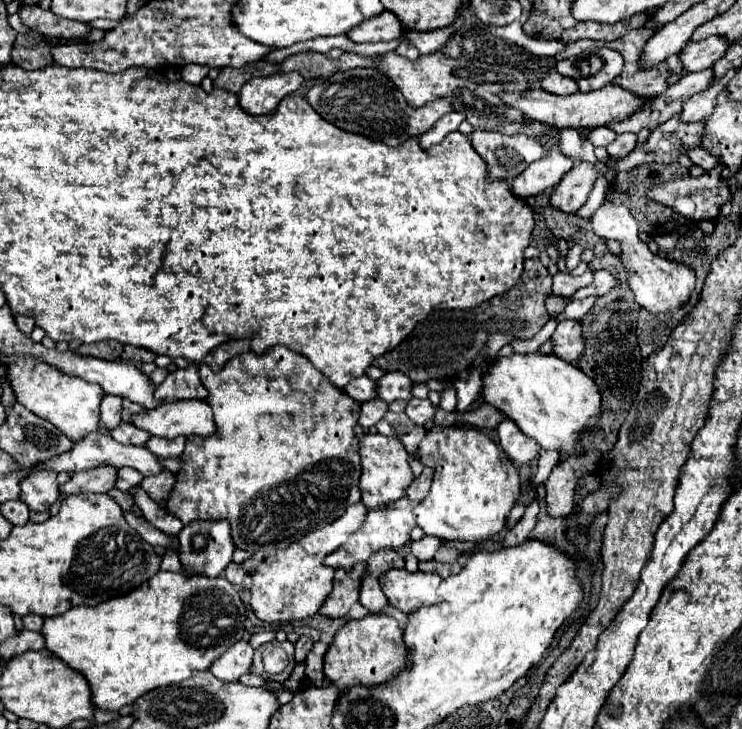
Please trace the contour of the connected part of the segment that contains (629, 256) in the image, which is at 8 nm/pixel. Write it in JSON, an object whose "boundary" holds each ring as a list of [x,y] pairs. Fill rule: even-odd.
{"boundary":[[[605,202],[593,216],[593,232],[601,238],[613,238],[621,244],[621,264],[627,270],[627,284],[635,294],[635,300],[649,312],[661,314],[661,312],[675,312],[677,308],[683,306],[683,302],[691,296],[695,288],[695,272],[691,266],[669,260],[669,258],[659,258],[651,254],[647,244],[639,238],[637,232],[637,222],[631,216],[631,212],[623,206],[615,206],[611,202]]]}

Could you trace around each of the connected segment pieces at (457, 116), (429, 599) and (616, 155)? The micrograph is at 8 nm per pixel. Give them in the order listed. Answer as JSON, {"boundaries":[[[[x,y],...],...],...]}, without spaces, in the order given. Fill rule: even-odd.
{"boundaries":[[[[451,112],[451,114],[445,114],[429,132],[425,132],[421,138],[419,138],[419,144],[423,150],[429,150],[433,144],[441,142],[449,132],[457,130],[459,124],[465,120],[465,114],[461,112]]],[[[387,570],[379,576],[381,590],[385,592],[391,606],[399,608],[405,614],[415,612],[423,604],[433,604],[437,600],[437,586],[441,578],[433,574],[423,572],[407,572],[403,570]]],[[[619,134],[609,146],[605,146],[605,150],[613,160],[619,160],[625,158],[635,148],[635,142],[637,142],[635,134]]]]}

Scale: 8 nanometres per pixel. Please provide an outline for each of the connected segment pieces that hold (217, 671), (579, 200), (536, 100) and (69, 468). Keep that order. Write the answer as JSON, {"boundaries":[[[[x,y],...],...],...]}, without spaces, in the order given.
{"boundaries":[[[[241,640],[237,644],[233,644],[221,658],[217,658],[217,662],[213,662],[213,666],[209,666],[209,672],[215,678],[219,678],[221,682],[235,682],[243,674],[249,672],[253,652],[255,650],[247,642]]],[[[579,162],[575,164],[557,184],[557,188],[551,192],[551,206],[565,212],[573,214],[577,212],[585,202],[589,192],[593,190],[593,182],[597,174],[605,174],[607,166],[605,164],[589,164],[589,162]]],[[[533,86],[523,92],[501,92],[501,100],[523,112],[525,118],[539,120],[543,124],[553,124],[559,128],[597,128],[597,126],[607,126],[611,122],[621,122],[623,118],[629,118],[637,108],[647,104],[649,100],[645,98],[635,98],[631,92],[621,90],[619,86],[605,86],[595,92],[577,92],[573,96],[553,96],[539,86]]],[[[99,432],[89,434],[89,438],[81,438],[81,442],[75,442],[75,446],[71,446],[71,450],[67,450],[65,454],[57,454],[57,458],[51,458],[49,462],[41,462],[41,466],[37,466],[37,468],[73,474],[73,472],[81,472],[81,470],[89,470],[89,468],[97,468],[97,466],[113,466],[113,468],[131,466],[131,468],[139,470],[143,476],[153,476],[163,470],[159,464],[159,458],[155,458],[145,446],[119,444],[109,434],[99,434]]]]}

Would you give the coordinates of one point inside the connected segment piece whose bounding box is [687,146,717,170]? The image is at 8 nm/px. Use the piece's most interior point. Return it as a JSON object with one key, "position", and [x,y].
{"position":[698,156]}

